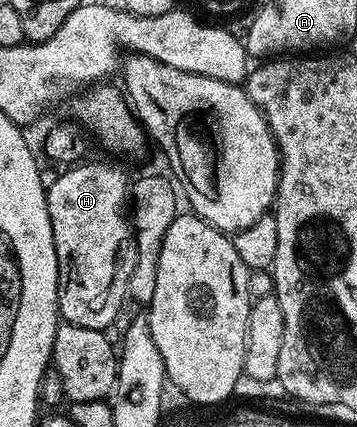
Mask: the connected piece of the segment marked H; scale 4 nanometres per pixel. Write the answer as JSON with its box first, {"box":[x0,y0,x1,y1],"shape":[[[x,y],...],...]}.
{"box":[46,161,136,330],"shape":[[[87,161],[60,171],[46,189],[54,251],[58,259],[58,307],[61,318],[69,325],[107,330],[108,325],[115,323],[126,302],[130,271],[134,271],[136,262],[136,238],[125,213],[130,197],[130,177],[108,161]]]}

